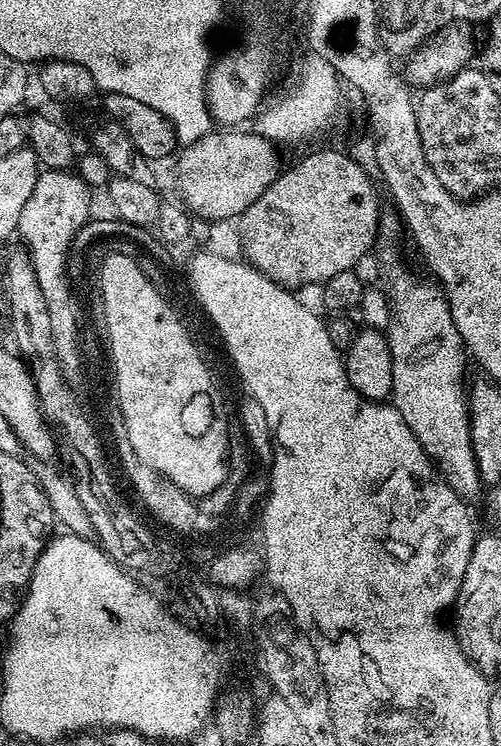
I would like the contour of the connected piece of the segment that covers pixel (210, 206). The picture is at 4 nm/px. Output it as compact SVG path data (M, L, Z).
M213 130L198 142L187 145L179 153L180 161L176 164L176 180L180 183L178 195L189 213L198 215L207 222L214 220L235 221L276 181L282 171L280 156L269 141L256 130Z

